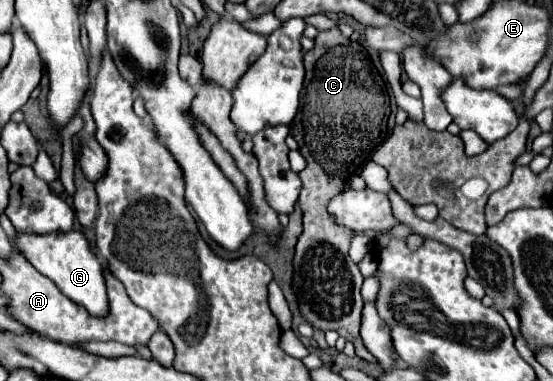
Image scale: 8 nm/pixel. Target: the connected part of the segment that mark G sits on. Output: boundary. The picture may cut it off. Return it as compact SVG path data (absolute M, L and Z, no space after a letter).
M70 231L68 235L18 235L18 247L36 271L54 281L56 287L72 299L72 303L82 305L92 317L108 315L108 295L100 261L90 251L88 241L80 231Z

